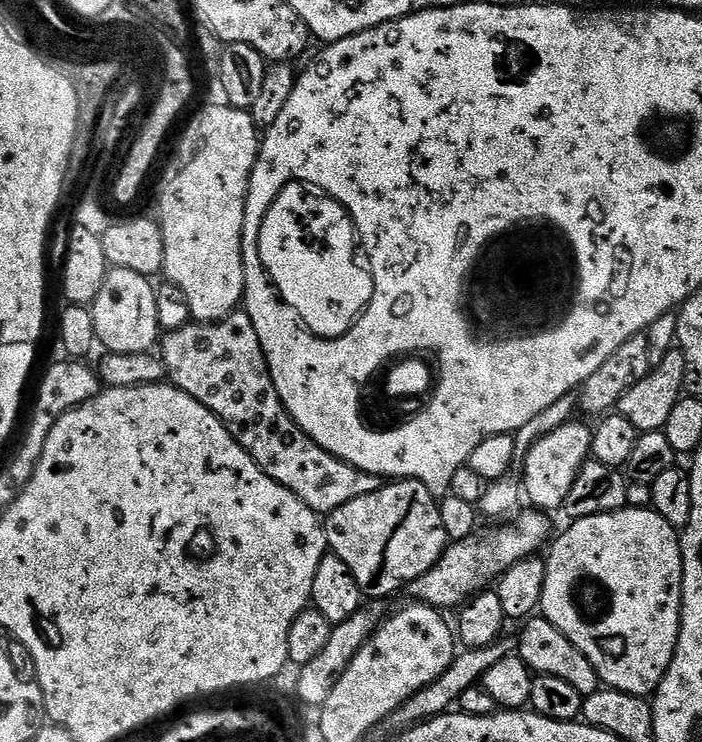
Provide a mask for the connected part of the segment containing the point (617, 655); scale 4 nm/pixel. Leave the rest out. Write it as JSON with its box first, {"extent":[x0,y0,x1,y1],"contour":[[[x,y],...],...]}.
{"extent":[539,507,684,697],"contour":[[[626,507],[620,512],[573,520],[567,526],[569,528],[557,540],[555,537],[547,549],[546,582],[539,611],[543,619],[558,626],[558,630],[590,658],[600,675],[601,685],[617,688],[631,696],[651,697],[660,687],[680,637],[684,581],[681,533],[651,507]]]}

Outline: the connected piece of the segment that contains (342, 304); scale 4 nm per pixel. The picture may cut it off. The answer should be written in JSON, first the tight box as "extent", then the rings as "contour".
{"extent":[260,182,374,339],"contour":[[[293,182],[287,184],[278,194],[278,198],[273,202],[269,208],[266,218],[262,222],[262,234],[260,235],[260,257],[264,263],[264,268],[268,271],[268,279],[275,286],[275,288],[283,296],[286,303],[294,306],[294,310],[298,310],[298,314],[302,318],[302,322],[306,326],[306,330],[310,330],[310,334],[315,337],[322,337],[324,339],[332,339],[340,337],[342,334],[354,329],[358,324],[358,316],[368,318],[368,314],[372,307],[368,302],[374,302],[374,297],[370,295],[372,290],[372,272],[368,266],[360,266],[358,258],[366,256],[366,246],[362,242],[364,237],[364,228],[358,228],[354,222],[352,215],[327,194],[321,194],[321,190],[315,182]]]}

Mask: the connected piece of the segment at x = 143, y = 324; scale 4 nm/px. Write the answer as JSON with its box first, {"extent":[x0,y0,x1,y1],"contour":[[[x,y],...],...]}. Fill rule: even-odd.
{"extent":[91,267,162,354],"contour":[[[113,267],[98,298],[91,304],[94,330],[99,347],[118,354],[138,354],[152,352],[162,336],[158,322],[158,302],[156,288],[149,277],[134,270]]]}

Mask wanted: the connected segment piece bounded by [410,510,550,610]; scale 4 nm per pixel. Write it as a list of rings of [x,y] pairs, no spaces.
[[[539,510],[527,511],[521,511],[511,522],[501,523],[501,528],[488,528],[485,532],[483,529],[477,531],[475,536],[455,541],[425,576],[411,584],[410,592],[416,595],[413,597],[419,603],[428,604],[432,608],[459,609],[471,597],[499,581],[500,575],[510,570],[510,566],[522,562],[527,556],[537,555],[541,551],[539,548],[543,549],[550,540],[549,517]]]

